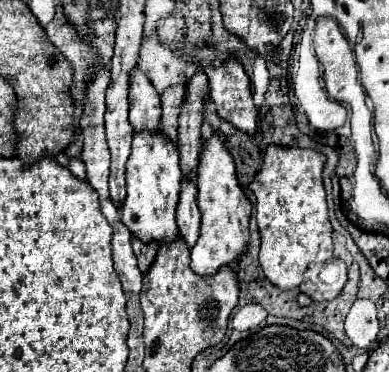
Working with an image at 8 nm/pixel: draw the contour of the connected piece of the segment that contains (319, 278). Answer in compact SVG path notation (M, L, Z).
M333 257L325 263L311 263L299 291L309 295L313 301L335 299L347 281L347 267L341 259Z

